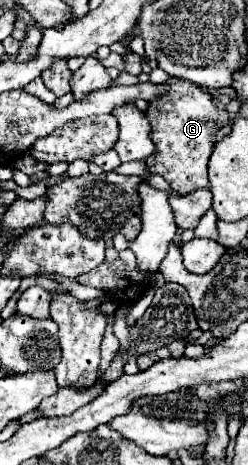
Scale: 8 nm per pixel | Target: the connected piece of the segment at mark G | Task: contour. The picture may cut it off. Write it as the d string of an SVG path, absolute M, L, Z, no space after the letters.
M170 78L170 92L164 94L160 100L152 102L146 110L146 116L152 124L152 140L156 144L158 154L154 154L148 162L152 174L160 174L170 188L178 196L186 196L194 190L208 186L208 158L214 146L214 134L222 126L230 124L228 112L216 108L210 100L210 94L198 88L192 82L182 78Z

